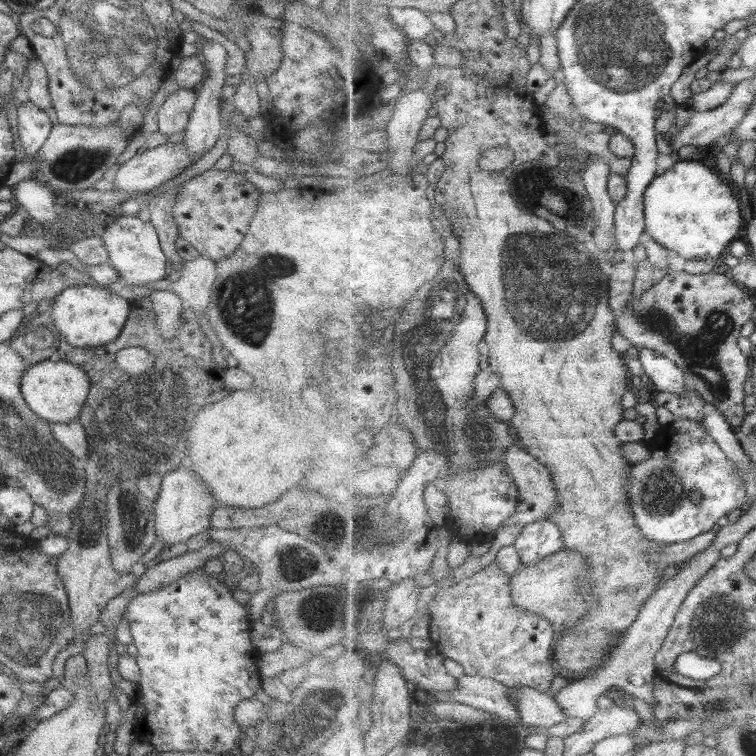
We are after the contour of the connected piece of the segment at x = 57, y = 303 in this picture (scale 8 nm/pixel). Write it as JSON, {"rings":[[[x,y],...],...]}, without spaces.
{"rings":[[[96,284],[72,285],[55,298],[50,307],[54,325],[66,343],[76,348],[99,347],[115,342],[126,327],[132,309],[131,300],[126,300],[107,287]]]}

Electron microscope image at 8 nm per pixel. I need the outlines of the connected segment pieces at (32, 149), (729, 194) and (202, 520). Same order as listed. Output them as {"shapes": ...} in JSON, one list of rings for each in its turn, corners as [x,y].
{"shapes":[[[[30,101],[18,103],[17,120],[24,158],[29,161],[46,142],[53,125],[46,111]]],[[[681,160],[664,176],[658,176],[646,193],[646,233],[688,261],[698,259],[721,261],[722,256],[730,251],[731,244],[739,238],[743,224],[746,224],[737,194],[733,184],[703,161]]],[[[178,468],[161,478],[161,489],[153,502],[155,514],[155,531],[158,542],[165,542],[169,548],[178,542],[186,542],[192,536],[203,533],[210,528],[209,522],[212,511],[220,506],[205,484],[184,468]]]]}

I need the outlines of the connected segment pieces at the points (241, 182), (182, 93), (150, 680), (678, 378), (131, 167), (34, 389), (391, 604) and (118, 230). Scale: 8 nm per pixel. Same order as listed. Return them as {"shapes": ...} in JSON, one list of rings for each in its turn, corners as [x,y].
{"shapes":[[[[236,167],[219,171],[212,168],[182,184],[182,192],[176,194],[178,198],[172,217],[180,237],[190,242],[200,256],[218,262],[240,247],[258,209],[261,194],[261,187],[246,178],[244,169]]],[[[180,87],[177,91],[170,93],[157,113],[159,131],[167,136],[184,131],[196,101],[196,89]]],[[[196,568],[193,572],[184,574],[176,582],[163,586],[160,590],[152,590],[148,594],[136,594],[127,606],[126,616],[129,620],[130,630],[133,634],[134,646],[138,650],[135,657],[140,667],[141,678],[137,684],[138,698],[134,701],[138,706],[135,723],[138,737],[142,742],[150,743],[154,753],[170,752],[208,752],[215,754],[228,754],[230,750],[240,747],[241,725],[234,720],[236,708],[244,700],[254,698],[254,694],[261,689],[262,677],[258,669],[258,659],[261,654],[250,640],[252,620],[245,605],[234,599],[233,591],[226,588],[217,576],[204,573],[203,568]]],[[[649,348],[641,349],[639,358],[659,392],[687,395],[690,388],[686,382],[686,373],[677,362]]],[[[184,140],[180,143],[167,142],[158,147],[146,149],[143,153],[133,156],[110,177],[114,183],[114,190],[127,194],[142,194],[142,192],[148,194],[156,190],[160,185],[178,176],[185,168],[189,168],[193,164],[193,158],[189,155],[190,151],[185,148],[187,146]]],[[[50,358],[31,363],[22,373],[19,385],[26,404],[34,414],[45,421],[57,423],[78,419],[91,384],[88,374],[80,366],[60,358]]],[[[406,579],[401,583],[389,584],[387,594],[387,605],[385,606],[385,616],[382,631],[392,632],[400,630],[406,620],[414,620],[420,608],[420,596],[424,587],[420,586],[416,580]]],[[[117,215],[101,232],[109,254],[109,263],[118,272],[122,283],[130,286],[153,285],[164,279],[166,274],[166,255],[151,222],[142,222],[138,217]]]]}

